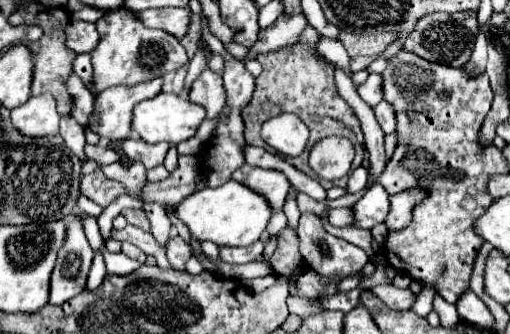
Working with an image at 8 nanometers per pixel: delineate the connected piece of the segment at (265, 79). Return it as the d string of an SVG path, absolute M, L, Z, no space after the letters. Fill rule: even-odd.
M305 26L305 30L301 32L297 44L293 46L285 46L281 50L269 52L269 54L257 54L257 62L261 62L263 72L255 78L255 94L251 104L243 110L243 120L245 120L245 142L249 146L267 146L261 140L261 124L271 118L277 116L281 112L293 112L297 114L301 120L305 120L305 124L311 130L311 138L307 148L303 150L301 156L297 158L287 158L293 166L297 166L299 170L303 170L305 174L313 176L309 164L307 164L307 156L311 146L325 138L325 136L345 136L353 142L355 146L355 162L363 160L363 152L365 152L365 142L363 142L363 132L361 132L361 122L355 116L355 112L351 110L351 106L337 94L337 86L335 86L335 66L331 62L327 62L319 52L317 52L317 42L323 38L323 34L317 34L317 30L313 30L313 26Z

